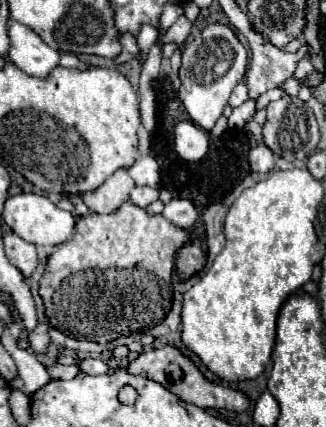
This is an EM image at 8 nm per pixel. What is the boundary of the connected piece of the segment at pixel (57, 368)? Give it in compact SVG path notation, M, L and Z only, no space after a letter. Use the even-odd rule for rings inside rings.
M54 363L54 365L46 367L46 371L48 371L48 375L50 375L52 379L74 379L74 375L80 373L78 365L66 367L66 365L60 365L60 363Z

